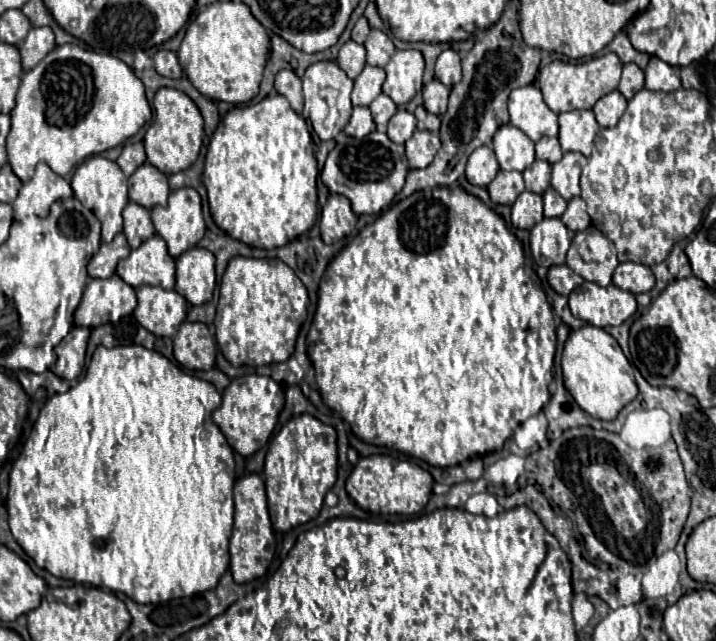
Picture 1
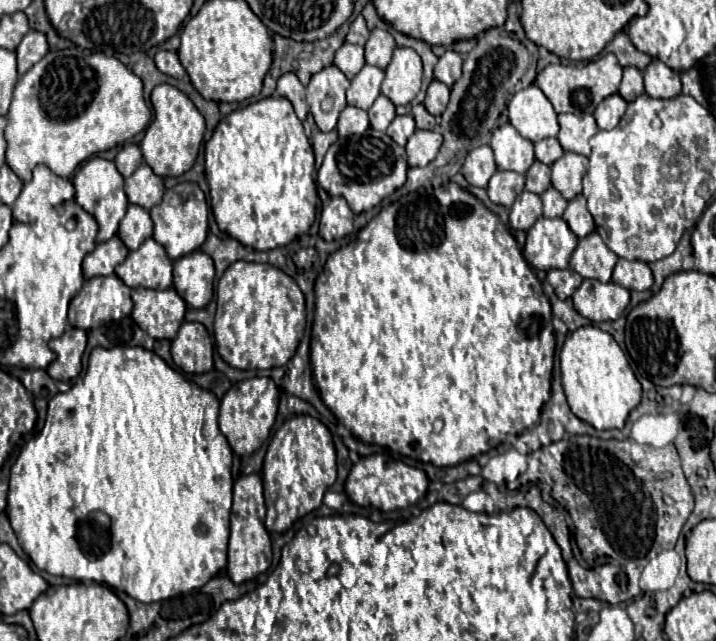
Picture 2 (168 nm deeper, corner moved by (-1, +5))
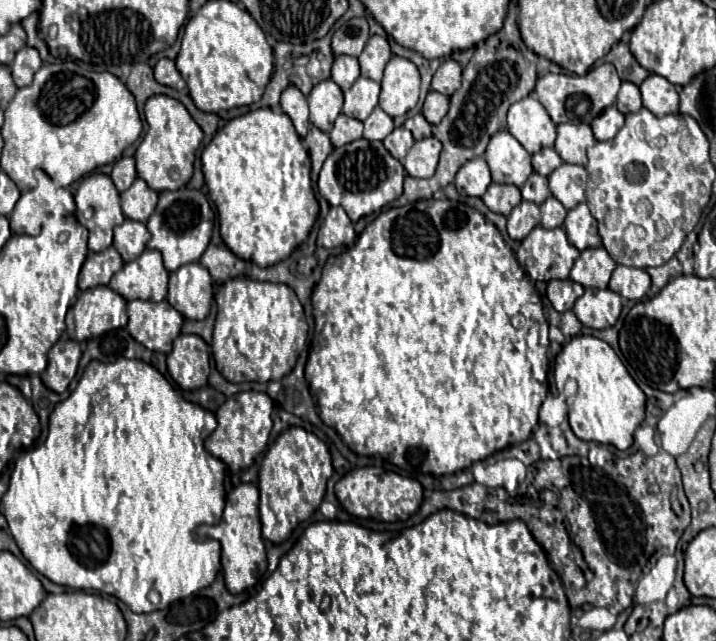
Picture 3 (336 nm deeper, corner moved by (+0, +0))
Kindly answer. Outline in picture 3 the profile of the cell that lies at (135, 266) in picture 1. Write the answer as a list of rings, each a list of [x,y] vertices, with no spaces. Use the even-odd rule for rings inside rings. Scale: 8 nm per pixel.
[[[146,249],[138,259],[126,263],[108,283],[126,301],[164,301],[168,291],[168,271],[162,255]]]

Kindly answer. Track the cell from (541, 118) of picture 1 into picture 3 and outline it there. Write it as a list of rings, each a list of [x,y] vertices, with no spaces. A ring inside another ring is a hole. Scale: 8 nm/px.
[[[532,95],[508,109],[508,131],[528,153],[536,153],[542,147],[554,147],[556,141],[556,125]]]

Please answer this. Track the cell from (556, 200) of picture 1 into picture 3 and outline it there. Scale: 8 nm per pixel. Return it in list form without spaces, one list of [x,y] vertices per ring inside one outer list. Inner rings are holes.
[[[548,197],[542,205],[540,205],[540,213],[542,213],[542,221],[540,225],[544,229],[554,229],[554,227],[562,227],[564,223],[564,217],[566,217],[566,209],[564,205],[554,199],[554,197]]]

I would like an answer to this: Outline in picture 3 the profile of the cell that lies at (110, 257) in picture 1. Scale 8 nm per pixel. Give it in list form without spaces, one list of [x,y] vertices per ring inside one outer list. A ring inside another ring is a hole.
[[[108,247],[100,253],[90,253],[88,259],[82,265],[80,277],[78,277],[78,287],[80,291],[98,287],[98,285],[108,285],[112,275],[120,271],[124,265],[120,253],[114,247]]]

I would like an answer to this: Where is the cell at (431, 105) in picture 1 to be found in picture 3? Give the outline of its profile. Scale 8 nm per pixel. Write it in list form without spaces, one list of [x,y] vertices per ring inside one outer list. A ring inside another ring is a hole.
[[[430,91],[422,107],[422,115],[426,117],[426,121],[432,125],[438,125],[446,113],[448,113],[448,97],[436,91]]]

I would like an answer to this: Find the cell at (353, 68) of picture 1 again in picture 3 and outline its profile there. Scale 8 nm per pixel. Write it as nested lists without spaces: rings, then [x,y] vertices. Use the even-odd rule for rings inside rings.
[[[336,57],[332,65],[332,81],[342,89],[348,91],[352,83],[360,77],[360,65],[356,57]]]

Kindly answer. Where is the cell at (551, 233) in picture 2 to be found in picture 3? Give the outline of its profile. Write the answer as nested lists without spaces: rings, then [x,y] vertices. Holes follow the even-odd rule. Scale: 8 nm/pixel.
[[[534,227],[518,249],[518,263],[532,281],[568,279],[580,251],[568,243],[562,227]]]

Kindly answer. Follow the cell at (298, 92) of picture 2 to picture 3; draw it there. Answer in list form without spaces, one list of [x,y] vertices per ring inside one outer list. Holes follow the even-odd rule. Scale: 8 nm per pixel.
[[[290,85],[282,93],[282,97],[280,97],[280,105],[282,105],[282,111],[294,123],[298,135],[300,137],[306,137],[306,131],[308,131],[308,101],[300,93],[300,89],[296,89],[294,85]]]

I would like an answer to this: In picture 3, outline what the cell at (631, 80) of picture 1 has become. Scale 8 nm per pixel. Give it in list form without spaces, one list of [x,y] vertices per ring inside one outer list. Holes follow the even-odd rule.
[[[624,81],[622,87],[620,87],[620,93],[618,93],[618,103],[616,103],[618,111],[628,115],[628,113],[636,113],[642,109],[642,97],[640,97],[640,89],[630,83],[630,81]]]

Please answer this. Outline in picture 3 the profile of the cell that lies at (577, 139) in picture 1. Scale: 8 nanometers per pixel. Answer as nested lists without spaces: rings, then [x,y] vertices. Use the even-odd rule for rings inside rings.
[[[564,123],[558,127],[558,137],[556,137],[556,151],[562,157],[564,163],[574,163],[574,165],[586,165],[586,149],[596,143],[594,133],[590,125],[580,123]]]

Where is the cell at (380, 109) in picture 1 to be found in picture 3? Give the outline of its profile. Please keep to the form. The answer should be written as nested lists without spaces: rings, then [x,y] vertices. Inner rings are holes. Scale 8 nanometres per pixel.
[[[380,107],[372,111],[372,115],[364,121],[364,139],[368,141],[382,141],[386,135],[390,135],[394,129],[394,121],[388,113],[384,113]]]

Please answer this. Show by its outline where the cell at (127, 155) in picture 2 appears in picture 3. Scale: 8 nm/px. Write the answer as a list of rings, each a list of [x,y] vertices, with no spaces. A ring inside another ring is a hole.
[[[122,157],[114,163],[114,169],[110,173],[110,179],[114,181],[116,189],[122,193],[124,189],[128,189],[132,185],[132,181],[136,179],[136,167],[134,167],[134,159],[132,157]]]

